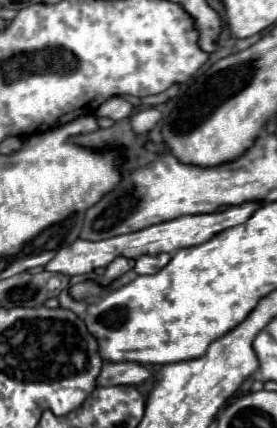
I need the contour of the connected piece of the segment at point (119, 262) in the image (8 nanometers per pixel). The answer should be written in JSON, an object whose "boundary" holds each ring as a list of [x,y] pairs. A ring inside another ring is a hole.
{"boundary":[[[115,258],[107,268],[105,268],[105,274],[103,278],[99,280],[101,286],[109,286],[113,280],[117,280],[119,276],[123,276],[127,270],[131,270],[135,266],[133,260],[127,260],[127,258]]]}

